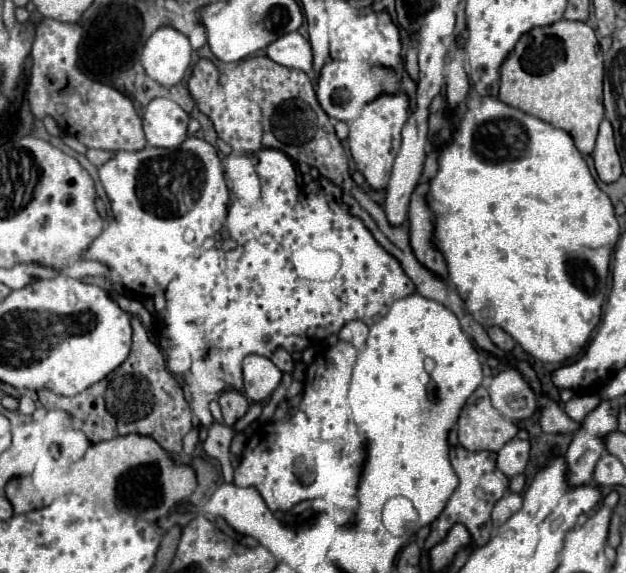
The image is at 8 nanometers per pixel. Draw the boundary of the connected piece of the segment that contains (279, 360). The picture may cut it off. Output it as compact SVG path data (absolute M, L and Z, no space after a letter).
M277 349L271 357L271 361L283 371L283 373L293 373L293 359L285 349Z

